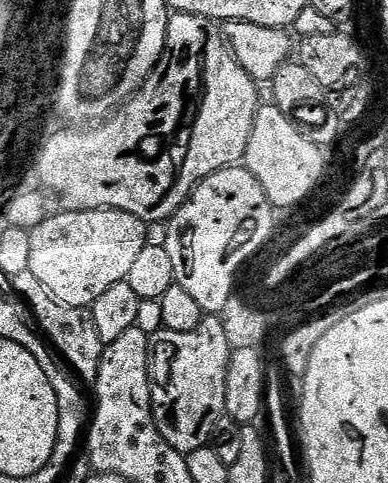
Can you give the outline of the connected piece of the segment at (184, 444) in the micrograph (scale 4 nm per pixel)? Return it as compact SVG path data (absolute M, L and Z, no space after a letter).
M204 315L197 330L156 332L150 337L149 347L151 412L161 438L184 454L208 447L217 422L227 411L225 382L233 346L222 319L218 315Z

